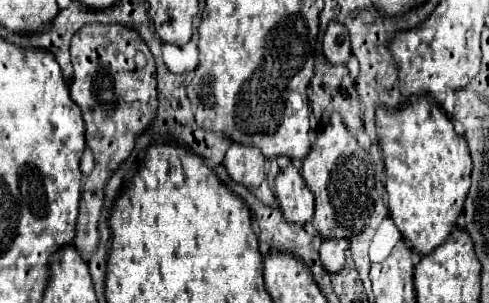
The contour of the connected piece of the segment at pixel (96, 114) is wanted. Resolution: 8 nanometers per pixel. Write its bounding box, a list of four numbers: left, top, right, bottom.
[70,23,156,261]

